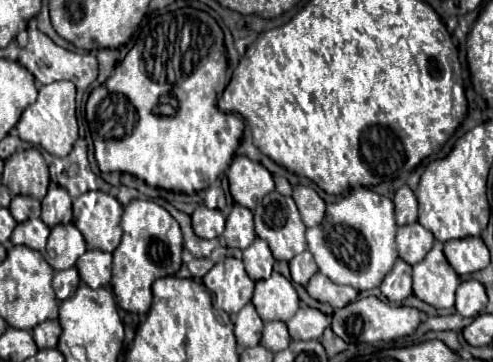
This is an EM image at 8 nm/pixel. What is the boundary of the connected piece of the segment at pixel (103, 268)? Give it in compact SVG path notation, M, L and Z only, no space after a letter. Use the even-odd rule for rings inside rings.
M89 249L77 259L77 271L81 279L91 287L107 287L111 281L111 253Z

